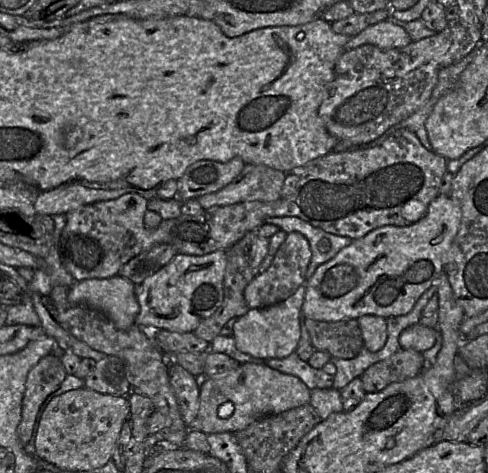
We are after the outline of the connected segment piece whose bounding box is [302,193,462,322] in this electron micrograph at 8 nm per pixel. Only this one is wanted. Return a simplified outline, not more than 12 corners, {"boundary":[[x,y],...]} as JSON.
{"boundary":[[419,220],[353,240],[306,281],[304,319],[408,314],[460,228]]}

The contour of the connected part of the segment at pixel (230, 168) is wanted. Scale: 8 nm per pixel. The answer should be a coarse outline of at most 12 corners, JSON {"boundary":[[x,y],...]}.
{"boundary":[[199,160],[177,179],[185,202],[230,184],[245,162]]}

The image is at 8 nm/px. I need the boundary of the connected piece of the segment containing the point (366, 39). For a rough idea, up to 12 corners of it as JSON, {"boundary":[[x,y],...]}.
{"boundary":[[389,20],[351,37],[345,49],[366,44],[381,49],[412,42],[406,30]]}

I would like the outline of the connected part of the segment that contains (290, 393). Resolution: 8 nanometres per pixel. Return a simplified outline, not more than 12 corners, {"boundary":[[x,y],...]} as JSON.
{"boundary":[[241,364],[199,381],[191,429],[235,433],[308,404],[296,376]]}

